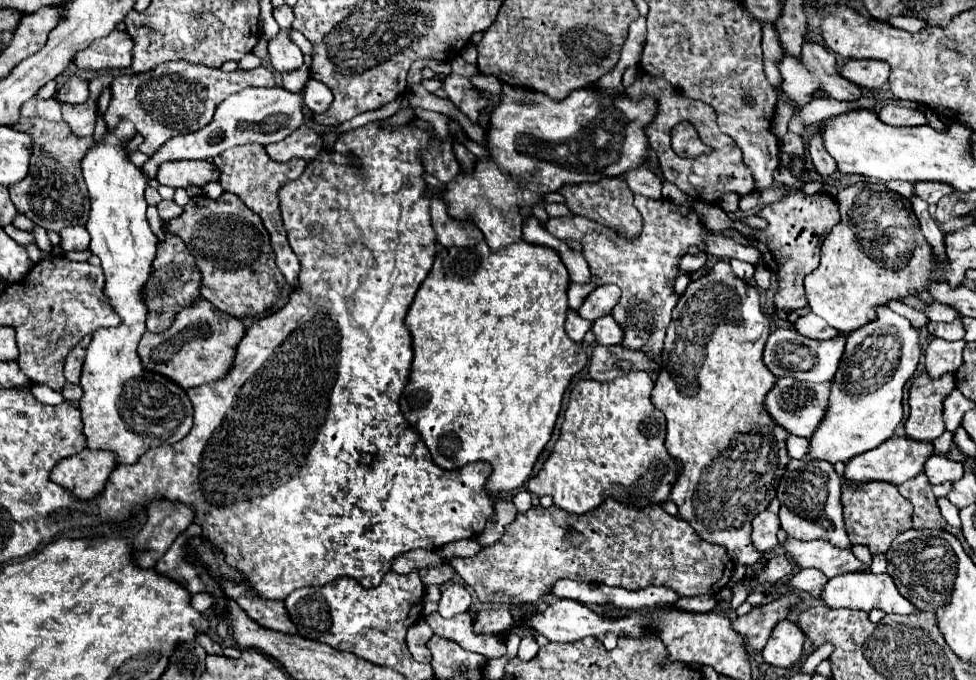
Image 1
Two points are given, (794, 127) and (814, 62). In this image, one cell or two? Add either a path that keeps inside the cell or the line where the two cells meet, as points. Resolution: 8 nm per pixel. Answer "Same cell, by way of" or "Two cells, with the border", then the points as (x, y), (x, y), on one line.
Two cells, with the border (788, 131), (789, 122), (796, 111), (802, 110), (813, 100), (818, 99), (818, 97)

